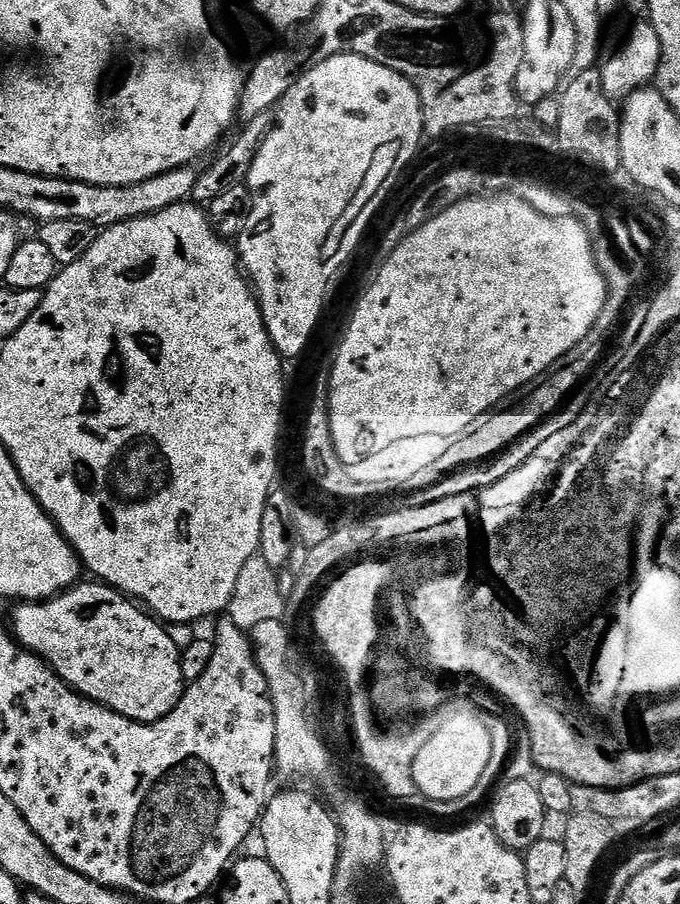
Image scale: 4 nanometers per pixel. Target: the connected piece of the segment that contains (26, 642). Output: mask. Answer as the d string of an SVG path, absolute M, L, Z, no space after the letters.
M103 582L84 583L77 583L51 600L17 603L10 619L15 639L23 648L51 664L75 692L82 693L95 704L106 706L140 724L152 724L166 718L184 697L186 681L180 661L182 649L155 615L149 614L123 592L117 592Z

